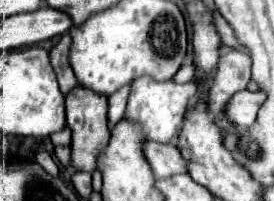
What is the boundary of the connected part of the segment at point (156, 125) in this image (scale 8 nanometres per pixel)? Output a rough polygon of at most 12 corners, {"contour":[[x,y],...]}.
{"contour":[[140,76],[130,86],[126,118],[146,138],[172,142],[196,82]]}

